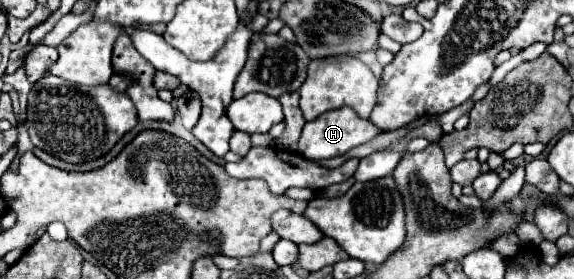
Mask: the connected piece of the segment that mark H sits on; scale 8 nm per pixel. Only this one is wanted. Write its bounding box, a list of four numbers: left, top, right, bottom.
[299,107,383,161]

